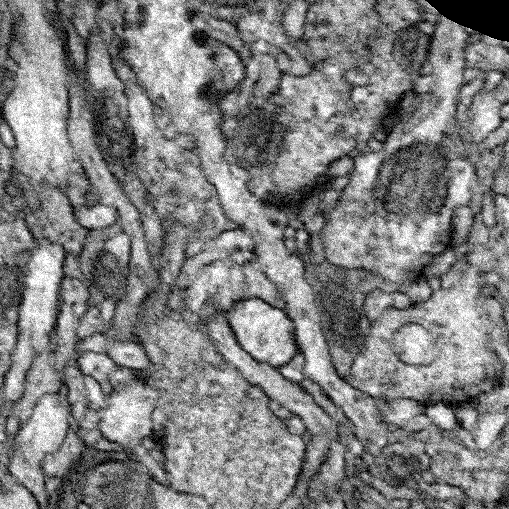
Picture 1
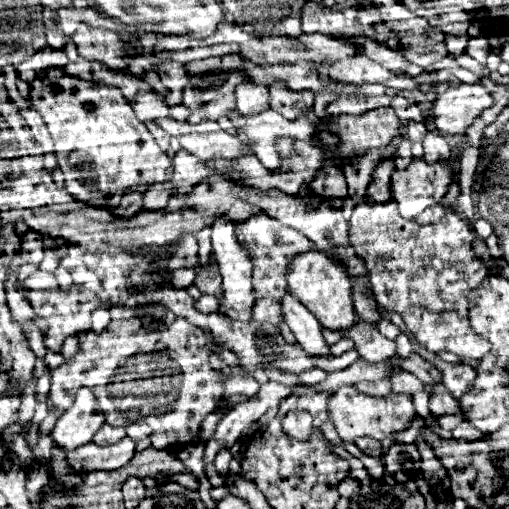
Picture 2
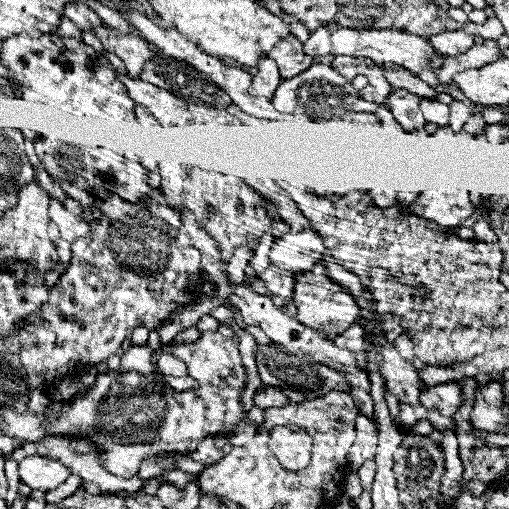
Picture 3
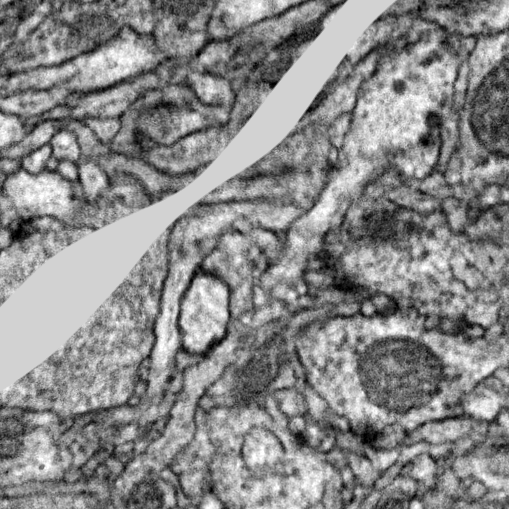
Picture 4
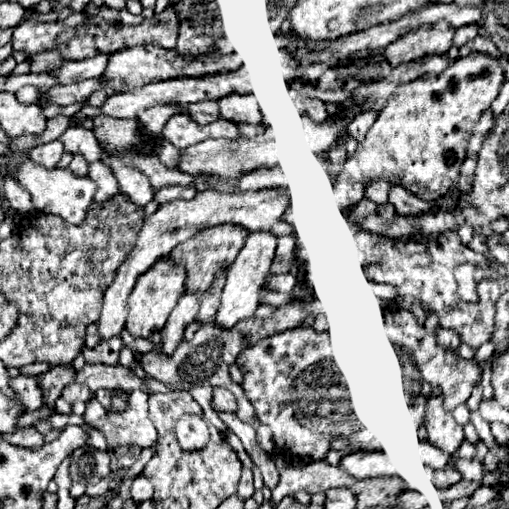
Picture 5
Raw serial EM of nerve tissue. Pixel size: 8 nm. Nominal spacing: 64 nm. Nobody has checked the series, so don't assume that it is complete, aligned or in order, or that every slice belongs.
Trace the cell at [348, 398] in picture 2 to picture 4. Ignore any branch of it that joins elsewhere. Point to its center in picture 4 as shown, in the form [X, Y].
[196, 456]

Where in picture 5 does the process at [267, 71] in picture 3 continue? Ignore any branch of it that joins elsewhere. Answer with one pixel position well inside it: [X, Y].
[242, 107]

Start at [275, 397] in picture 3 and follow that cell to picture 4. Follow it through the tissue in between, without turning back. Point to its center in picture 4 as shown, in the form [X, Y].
[290, 401]

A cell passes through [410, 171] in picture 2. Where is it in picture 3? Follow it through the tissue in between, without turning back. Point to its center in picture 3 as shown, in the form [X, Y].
[445, 203]

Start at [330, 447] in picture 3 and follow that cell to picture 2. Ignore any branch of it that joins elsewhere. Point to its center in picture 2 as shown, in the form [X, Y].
[301, 479]

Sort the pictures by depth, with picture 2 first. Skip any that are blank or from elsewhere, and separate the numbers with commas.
2, 5, 4, 1, 3

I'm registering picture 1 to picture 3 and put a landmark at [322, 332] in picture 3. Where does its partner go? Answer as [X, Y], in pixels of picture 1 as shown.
[293, 339]

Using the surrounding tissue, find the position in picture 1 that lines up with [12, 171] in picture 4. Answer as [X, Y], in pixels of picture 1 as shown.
[95, 422]

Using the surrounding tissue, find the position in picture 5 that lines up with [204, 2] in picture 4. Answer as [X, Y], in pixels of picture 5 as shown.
[278, 11]

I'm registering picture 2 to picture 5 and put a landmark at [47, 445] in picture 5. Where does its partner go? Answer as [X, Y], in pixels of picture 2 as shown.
[448, 440]

